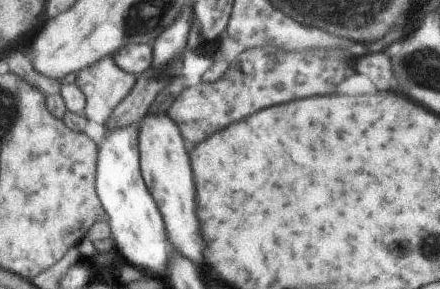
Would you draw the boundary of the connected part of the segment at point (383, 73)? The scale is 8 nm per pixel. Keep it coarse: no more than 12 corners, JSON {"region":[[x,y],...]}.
{"region":[[381,51],[356,54],[355,72],[367,76],[379,92],[393,78],[390,58]]}

